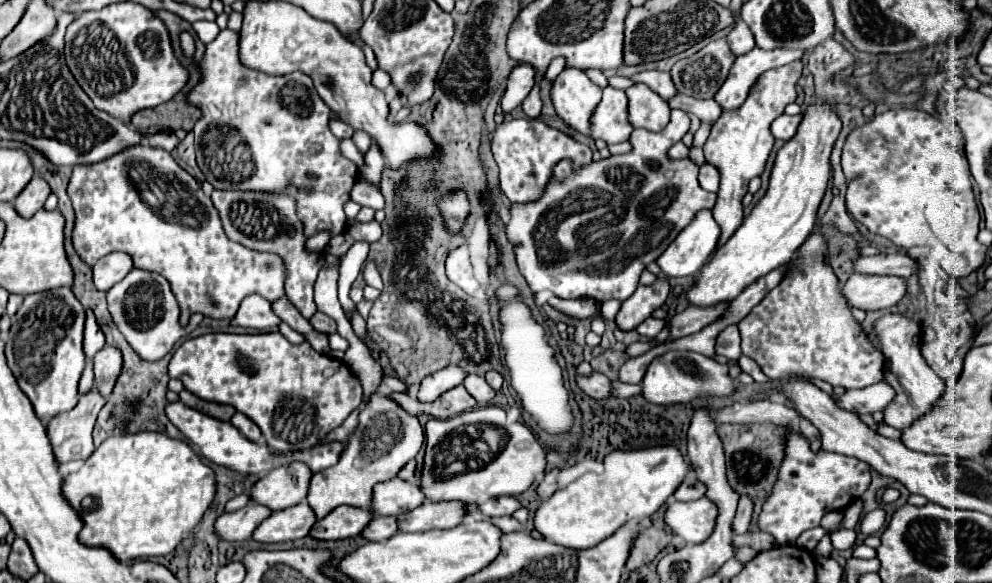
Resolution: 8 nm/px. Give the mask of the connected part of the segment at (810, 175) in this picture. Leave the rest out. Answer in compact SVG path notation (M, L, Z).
M808 106L796 136L788 140L776 156L766 196L754 206L750 216L742 222L742 228L716 250L714 260L702 268L696 284L690 288L688 302L692 306L712 306L716 302L734 300L748 284L792 260L796 248L804 244L814 228L816 210L830 178L832 144L840 134L840 126L842 122L832 112L832 106Z

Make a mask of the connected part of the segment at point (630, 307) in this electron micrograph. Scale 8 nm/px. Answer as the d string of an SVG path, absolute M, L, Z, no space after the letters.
M656 280L652 286L638 286L636 292L628 300L624 300L620 312L616 314L616 326L624 332L634 330L654 310L662 308L668 294L670 294L668 280Z

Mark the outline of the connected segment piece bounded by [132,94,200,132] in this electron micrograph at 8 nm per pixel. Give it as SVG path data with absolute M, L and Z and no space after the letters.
M186 94L176 96L170 104L160 104L152 110L142 110L134 114L132 124L136 128L148 128L148 126L166 126L170 130L192 130L196 120L200 118L200 110L188 102Z

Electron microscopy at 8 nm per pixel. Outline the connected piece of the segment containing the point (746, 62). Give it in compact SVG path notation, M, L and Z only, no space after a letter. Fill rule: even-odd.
M754 48L746 56L738 56L730 68L726 82L716 92L714 100L724 110L740 108L742 102L746 100L752 84L758 80L758 76L762 76L770 68L784 66L788 62L800 60L802 54L804 52L786 52L782 48L778 52L762 52L760 48Z

